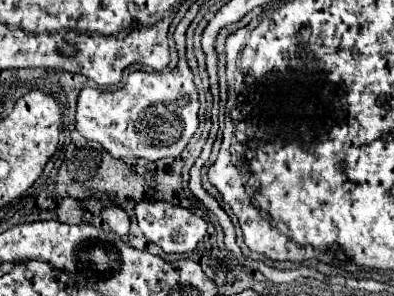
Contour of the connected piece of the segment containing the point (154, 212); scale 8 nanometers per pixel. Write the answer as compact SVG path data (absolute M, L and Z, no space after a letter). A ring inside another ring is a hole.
M142 201L134 205L134 215L138 219L138 227L144 233L144 237L156 245L160 245L164 249L164 253L186 253L186 251L194 251L196 245L202 241L202 237L206 235L206 221L198 215L194 215L192 211L184 209L184 207L176 207L172 203L166 201Z

